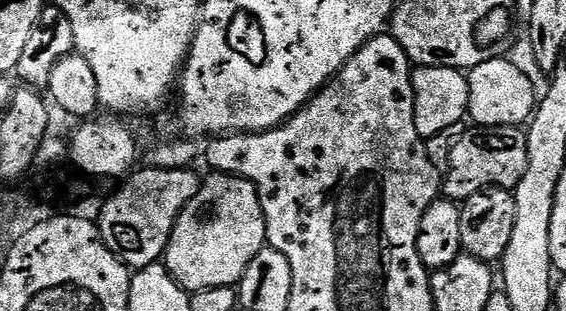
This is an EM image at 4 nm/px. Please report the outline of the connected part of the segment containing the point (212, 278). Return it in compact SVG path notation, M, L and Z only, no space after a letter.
M215 172L210 176L214 177L207 181L205 178L199 184L196 195L192 195L190 202L180 211L164 258L166 270L191 294L212 287L237 286L244 271L248 271L248 263L252 263L252 259L256 259L258 252L267 244L266 220L262 217L254 184L242 177L231 177L228 173Z

